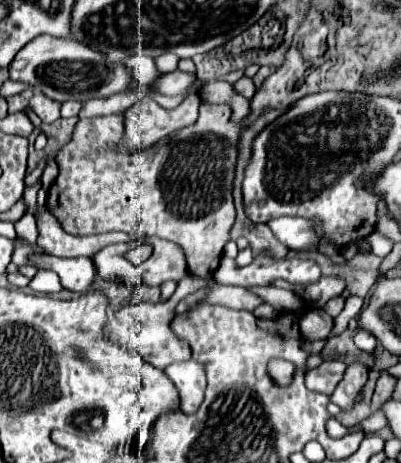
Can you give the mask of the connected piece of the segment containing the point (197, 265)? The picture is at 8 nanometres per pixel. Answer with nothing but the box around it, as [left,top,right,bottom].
[49,102,261,310]

